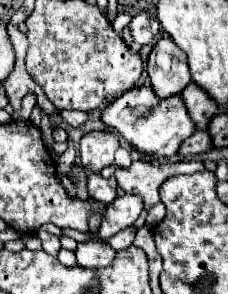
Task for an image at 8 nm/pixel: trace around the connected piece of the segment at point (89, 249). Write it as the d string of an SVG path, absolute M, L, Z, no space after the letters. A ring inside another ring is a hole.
M86 241L86 243L78 243L76 247L76 259L78 265L82 267L108 267L114 259L116 251L106 243L106 241Z

